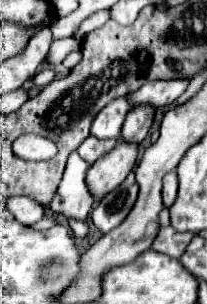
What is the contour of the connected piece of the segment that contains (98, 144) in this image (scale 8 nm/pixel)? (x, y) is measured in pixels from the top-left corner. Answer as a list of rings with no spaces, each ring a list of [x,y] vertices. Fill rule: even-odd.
[[[88,137],[84,139],[84,143],[78,147],[78,153],[82,159],[86,159],[88,163],[94,163],[96,159],[100,159],[102,155],[106,155],[118,141],[100,141],[98,137]]]

